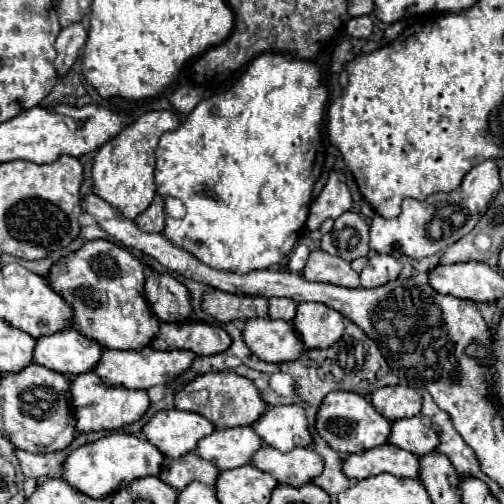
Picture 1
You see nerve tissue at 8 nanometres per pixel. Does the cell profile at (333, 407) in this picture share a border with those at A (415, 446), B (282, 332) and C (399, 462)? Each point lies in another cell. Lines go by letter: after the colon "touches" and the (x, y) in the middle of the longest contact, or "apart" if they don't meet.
A: touches (389, 431)
B: apart
C: touches (366, 450)

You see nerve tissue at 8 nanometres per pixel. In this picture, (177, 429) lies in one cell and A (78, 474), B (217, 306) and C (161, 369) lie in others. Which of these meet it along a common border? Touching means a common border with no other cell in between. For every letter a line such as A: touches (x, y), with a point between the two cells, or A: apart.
A: touches (153, 445)
B: apart
C: apart

